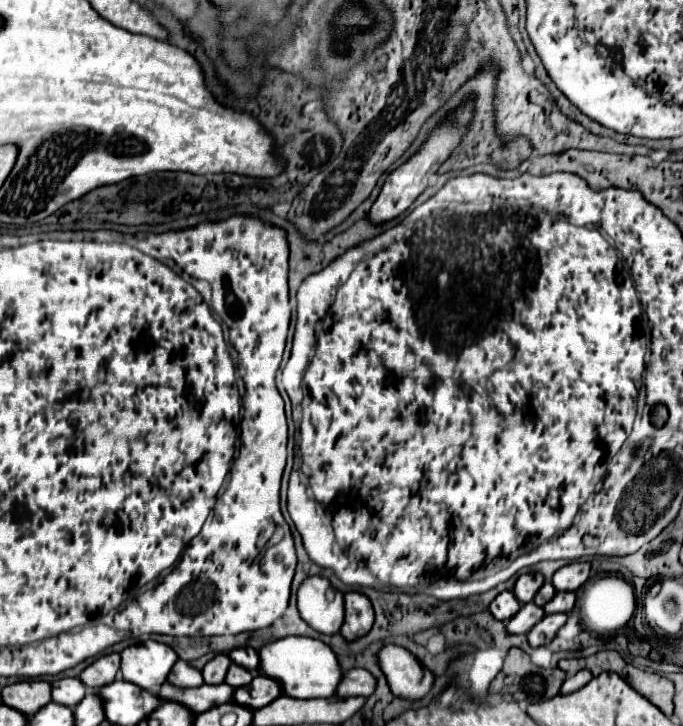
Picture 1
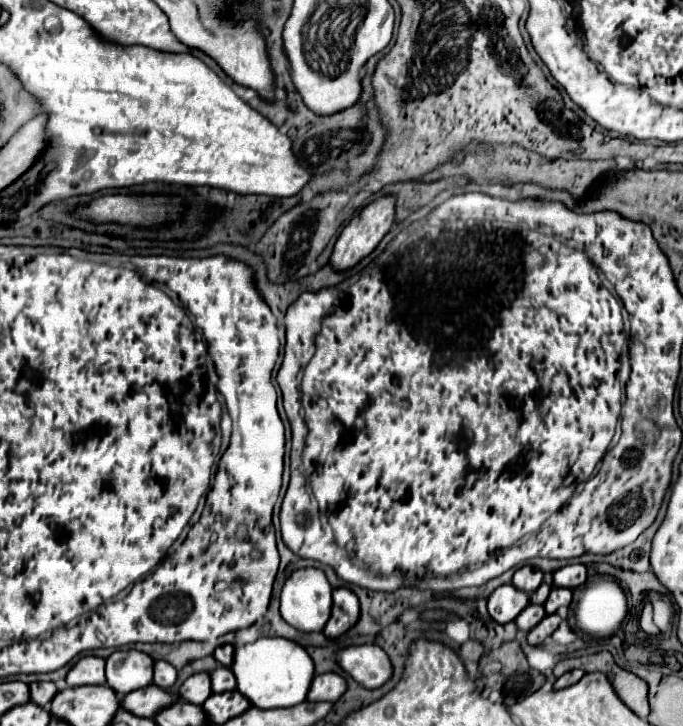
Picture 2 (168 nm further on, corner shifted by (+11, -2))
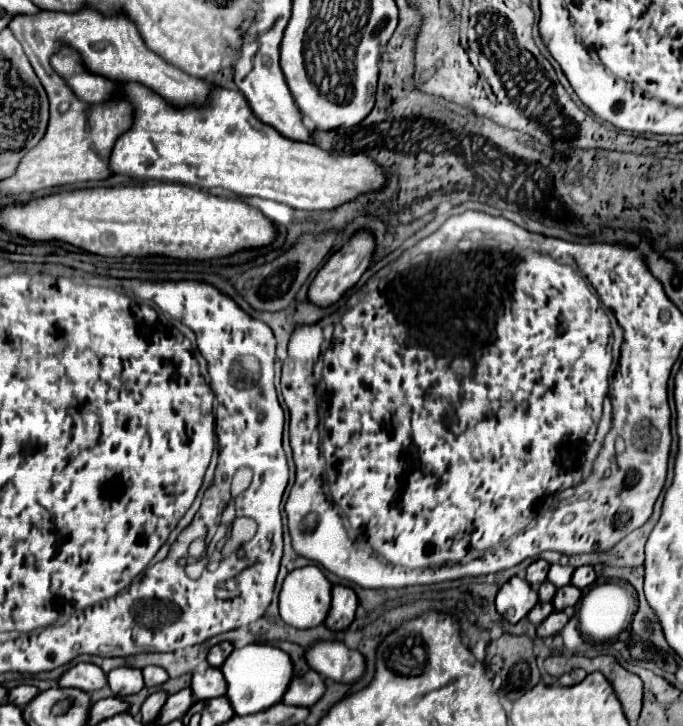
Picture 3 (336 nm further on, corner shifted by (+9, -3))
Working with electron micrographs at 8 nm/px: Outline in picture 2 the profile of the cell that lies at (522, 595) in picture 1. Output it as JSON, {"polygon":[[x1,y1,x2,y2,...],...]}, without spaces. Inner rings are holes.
{"polygon":[[531,565,521,567,513,577,513,585,525,593,533,593,541,585,541,581,543,581,543,571]]}

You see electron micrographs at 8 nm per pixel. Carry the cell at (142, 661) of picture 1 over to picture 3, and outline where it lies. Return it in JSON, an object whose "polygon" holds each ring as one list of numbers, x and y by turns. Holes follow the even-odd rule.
{"polygon":[[121,666,109,672,109,686,113,690,115,696,125,698,131,694,137,694,145,682,143,682,143,674,139,668,129,668,129,666]]}

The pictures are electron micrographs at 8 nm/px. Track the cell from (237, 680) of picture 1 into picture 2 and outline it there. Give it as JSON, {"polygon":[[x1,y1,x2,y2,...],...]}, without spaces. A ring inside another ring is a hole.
{"polygon":[[217,667,209,673,211,677,211,691,213,693,225,693,225,691,233,691,235,689,235,675,231,673,229,667]]}

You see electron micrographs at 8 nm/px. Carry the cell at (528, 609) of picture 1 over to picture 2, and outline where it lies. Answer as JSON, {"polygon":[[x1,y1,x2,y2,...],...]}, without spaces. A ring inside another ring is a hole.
{"polygon":[[527,605,527,607,519,613,519,617,515,619,515,623,517,623,517,627,519,627,521,631,531,631,545,615,547,615,547,613,545,613,545,607,543,607,543,605]]}

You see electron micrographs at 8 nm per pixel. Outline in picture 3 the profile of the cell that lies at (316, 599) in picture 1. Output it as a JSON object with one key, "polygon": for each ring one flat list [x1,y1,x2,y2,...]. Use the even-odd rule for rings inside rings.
{"polygon":[[315,564,297,568,287,574,279,594,279,612,285,624,293,628,301,628,301,630,315,628,325,622,329,608,331,608,331,582]]}

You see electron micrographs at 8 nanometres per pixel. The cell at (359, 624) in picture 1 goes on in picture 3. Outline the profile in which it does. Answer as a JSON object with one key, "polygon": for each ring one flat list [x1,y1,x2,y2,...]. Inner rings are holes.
{"polygon":[[333,586,333,602,325,626,331,632,345,630,353,622,355,610,357,610,357,594,347,586]]}

